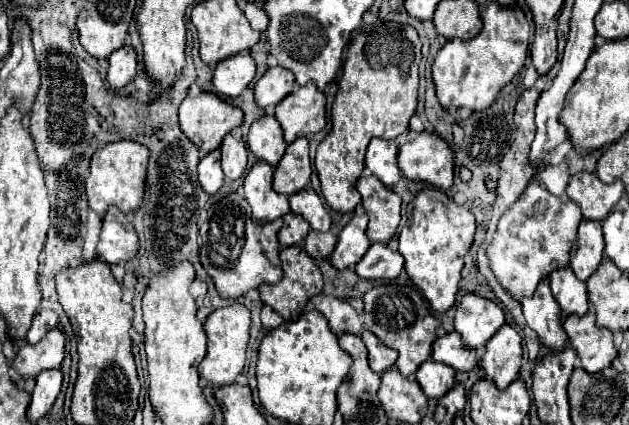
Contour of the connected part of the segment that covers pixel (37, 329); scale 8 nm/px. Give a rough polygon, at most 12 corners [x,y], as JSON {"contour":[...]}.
{"contour":[[41,310],[25,338],[35,344],[47,328],[57,326],[53,310]]}

